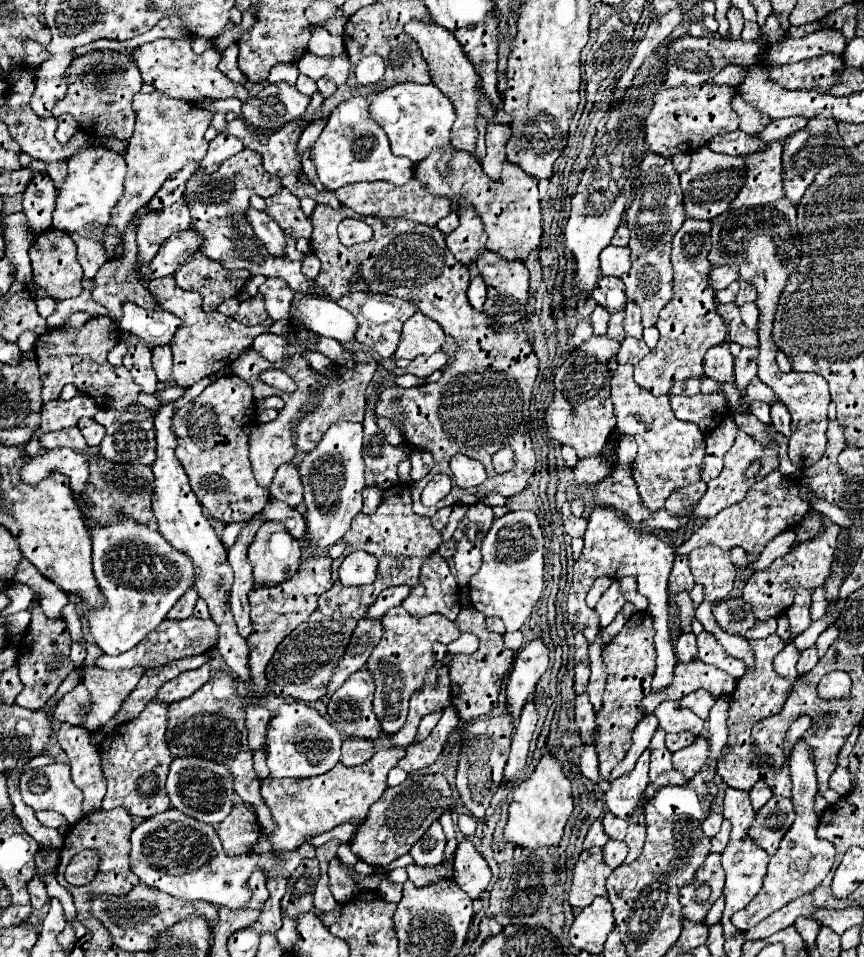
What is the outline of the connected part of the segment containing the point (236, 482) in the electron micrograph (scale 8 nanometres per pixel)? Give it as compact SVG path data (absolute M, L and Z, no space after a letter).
M221 376L219 380L211 382L195 400L187 402L183 408L179 408L173 416L173 432L179 438L177 446L177 458L181 460L191 490L207 510L207 514L219 522L231 524L231 522L245 522L251 520L255 514L263 510L267 504L269 490L261 488L257 480L253 478L253 470L249 464L249 432L255 424L255 398L253 398L253 386L247 380L241 380L239 376Z

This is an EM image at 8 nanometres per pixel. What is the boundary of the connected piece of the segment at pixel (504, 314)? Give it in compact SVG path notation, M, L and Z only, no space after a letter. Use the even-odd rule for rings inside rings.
M485 252L477 258L477 268L481 272L481 278L487 284L487 302L483 312L495 318L497 328L511 328L525 316L525 304L529 298L529 272L519 260L505 260L503 256L497 256L495 252Z

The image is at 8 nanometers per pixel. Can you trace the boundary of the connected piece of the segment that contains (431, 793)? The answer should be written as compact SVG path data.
M409 774L409 778L403 784L387 788L381 800L371 806L367 820L359 824L355 838L351 842L353 852L371 866L389 866L393 860L411 850L411 844L425 834L431 822L439 820L439 816L445 810L451 810L453 804L451 794L453 792L441 774L429 774L429 776Z

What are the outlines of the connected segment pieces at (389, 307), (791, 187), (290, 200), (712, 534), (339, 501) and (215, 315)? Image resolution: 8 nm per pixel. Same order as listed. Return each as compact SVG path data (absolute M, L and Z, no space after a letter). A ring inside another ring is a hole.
M355 280L351 286L351 294L341 298L337 302L341 308L353 312L353 316L359 322L359 330L357 330L357 342L365 344L367 348L375 350L381 358L391 358L397 344L399 344L399 336L401 336L401 328L403 324L417 312L417 308L401 298L395 296L385 296L385 294L369 294L367 292L367 284L363 280Z
M821 118L809 120L805 130L801 130L793 136L787 136L783 142L785 196L797 204L801 200L803 192L807 190L807 186L815 180L815 174L821 168L837 162L843 154L845 154L845 148L843 148L843 138L837 134L837 120L821 120Z
M283 188L277 196L271 196L267 202L267 214L273 216L273 220L285 230L291 232L295 238L311 238L313 226L309 224L309 218L303 214L299 198L293 196L287 188Z
M773 470L771 474L767 474L765 478L755 482L749 488L747 496L739 504L725 508L715 518L709 518L697 532L691 534L689 540L685 540L675 550L675 554L687 556L695 548L715 544L715 546L727 548L727 550L733 548L733 546L739 546L747 554L757 556L757 554L763 552L763 548L775 536L779 536L787 528L793 528L795 524L799 524L799 520L805 516L805 512L809 512L809 504L799 498L799 484L793 478L783 476L779 470Z
M337 422L333 424L313 452L305 456L299 466L303 496L307 506L307 532L305 540L309 548L329 552L329 548L345 536L351 528L351 520L361 512L363 482L363 424Z
M165 276L165 278L157 278L149 282L149 290L153 292L153 296L157 298L159 306L177 314L179 318L185 320L185 324L175 332L173 342L171 342L171 350L173 350L173 372L171 378L175 384L179 386L193 386L195 382L199 382L201 378L215 374L223 368L227 368L241 352L245 352L247 348L251 348L253 340L257 334L269 332L273 320L267 318L265 322L257 324L257 326L243 326L239 324L235 318L225 316L221 312L203 312L201 308L201 294L199 292L185 292L181 290L173 276Z

